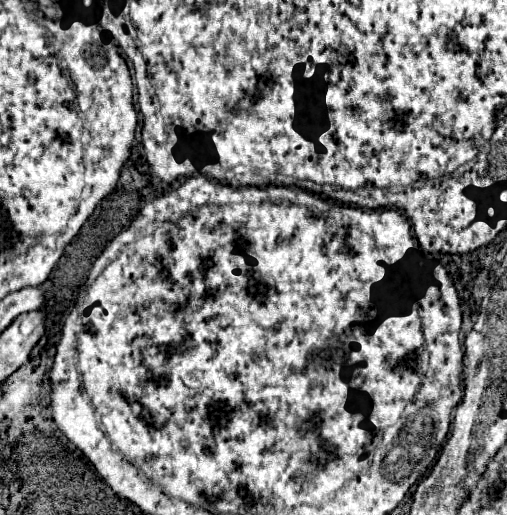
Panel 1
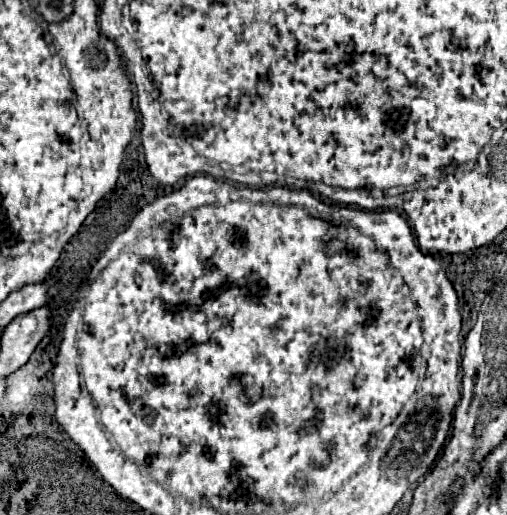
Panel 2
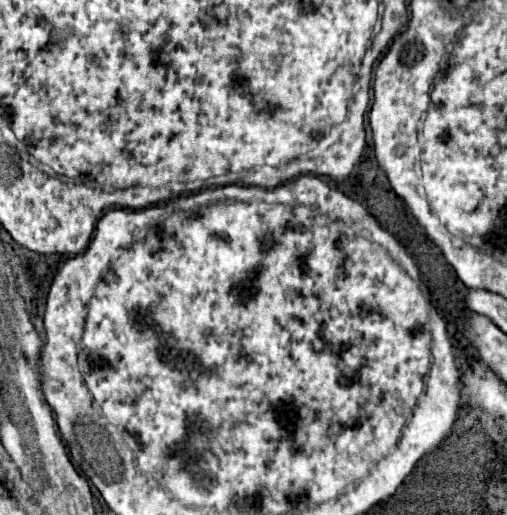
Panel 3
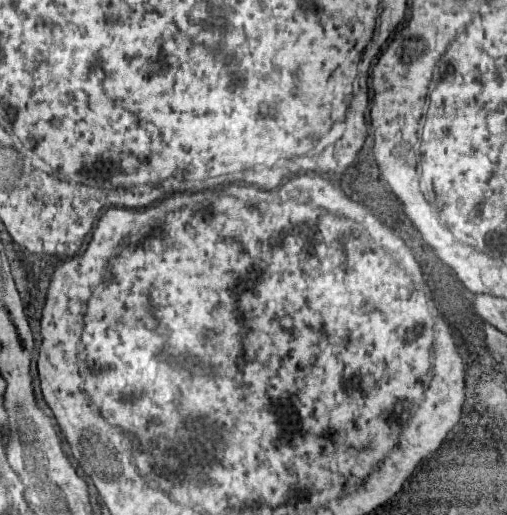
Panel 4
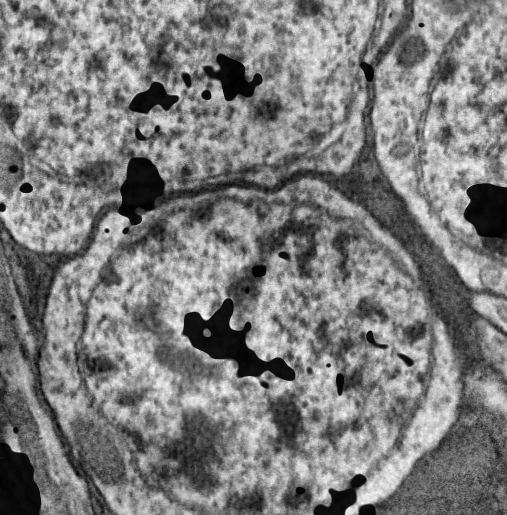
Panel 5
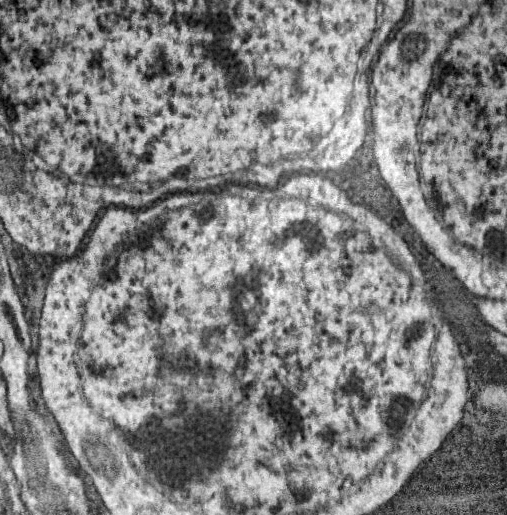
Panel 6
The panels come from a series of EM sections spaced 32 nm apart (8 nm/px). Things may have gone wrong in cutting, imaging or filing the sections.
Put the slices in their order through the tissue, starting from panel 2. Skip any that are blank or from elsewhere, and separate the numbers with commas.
2, 1, 3, 5, 4, 6

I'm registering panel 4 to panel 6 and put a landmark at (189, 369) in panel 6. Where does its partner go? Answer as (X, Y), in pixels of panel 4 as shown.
(189, 369)

